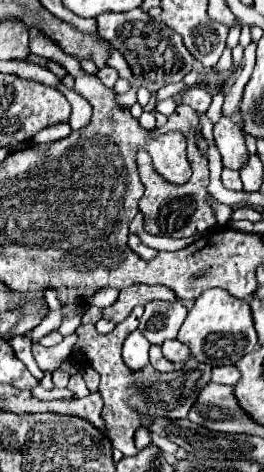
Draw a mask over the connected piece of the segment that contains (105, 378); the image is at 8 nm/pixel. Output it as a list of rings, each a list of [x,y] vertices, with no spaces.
[[[135,306],[133,312],[115,326],[115,330],[107,336],[101,336],[95,330],[95,324],[83,324],[77,328],[77,344],[71,350],[71,358],[75,364],[91,364],[93,370],[101,374],[101,386],[99,392],[103,396],[103,420],[109,432],[109,438],[113,442],[113,448],[121,450],[123,456],[135,456],[135,430],[141,426],[149,426],[153,418],[169,418],[179,420],[187,418],[189,408],[193,406],[199,390],[209,382],[211,378],[211,366],[197,362],[195,358],[189,358],[183,370],[177,372],[157,372],[153,366],[147,366],[145,370],[129,370],[121,360],[121,346],[125,338],[137,330],[139,318],[143,316],[143,306]]]

